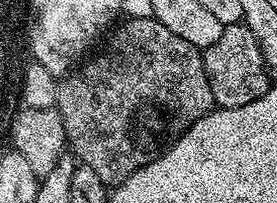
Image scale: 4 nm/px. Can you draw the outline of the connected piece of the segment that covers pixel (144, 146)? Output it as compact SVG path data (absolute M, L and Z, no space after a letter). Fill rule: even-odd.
M155 17L121 20L107 41L108 46L93 61L85 60L59 82L56 108L62 115L68 136L67 148L74 154L75 160L90 167L90 171L94 171L94 175L98 175L105 185L115 187L134 175L134 171L159 157L192 124L212 112L216 100L210 91L203 52L186 43L182 35L174 35L170 27Z

